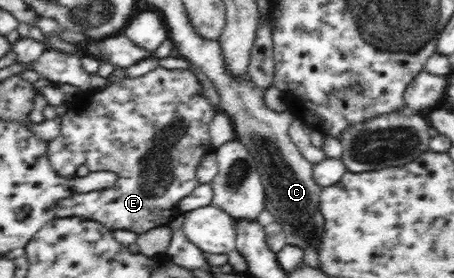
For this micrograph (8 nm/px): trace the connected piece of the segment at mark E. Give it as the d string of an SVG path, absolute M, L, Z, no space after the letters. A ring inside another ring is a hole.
M160 67L156 68L156 70L152 70L152 72L148 72L148 74L144 74L144 76L138 76L138 78L120 79L118 82L110 83L107 87L102 89L83 92L79 96L71 97L66 103L68 108L65 115L61 117L61 133L56 136L56 138L52 138L47 146L47 155L52 168L66 178L74 178L74 176L77 176L76 170L84 164L84 166L88 167L89 172L102 172L102 170L114 172L114 174L117 174L117 181L113 187L106 190L74 194L71 197L60 200L60 202L55 205L55 217L81 217L90 221L100 222L100 224L112 232L114 230L130 230L136 233L136 235L145 234L157 227L172 225L173 218L178 214L178 204L182 201L182 198L190 196L199 184L196 178L196 169L202 157L205 154L215 152L214 147L211 145L209 126L218 110L202 95L202 86L194 73L189 69L169 70Z

